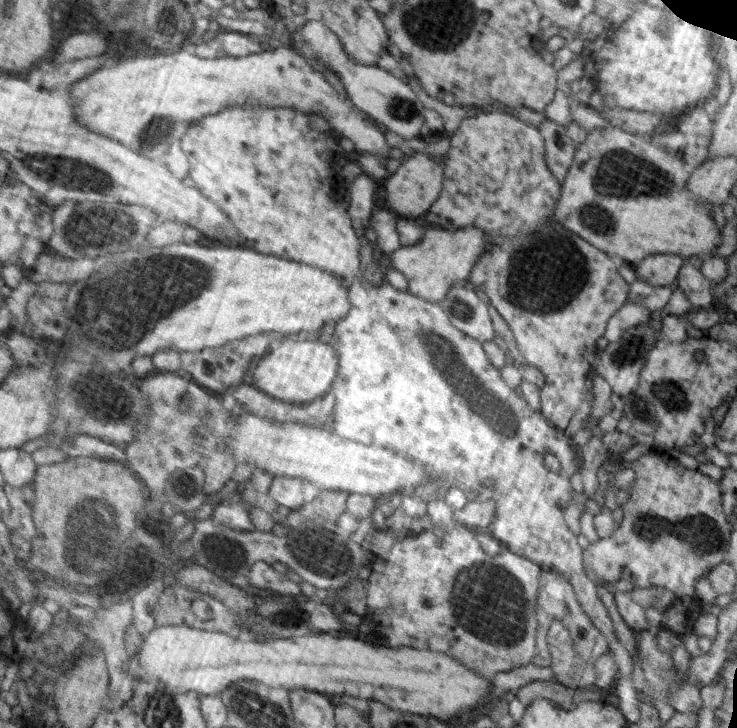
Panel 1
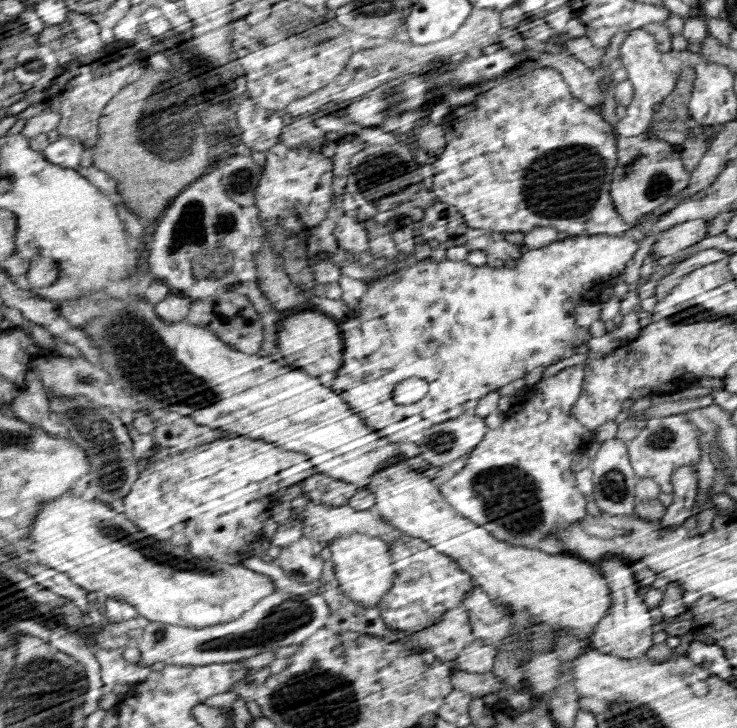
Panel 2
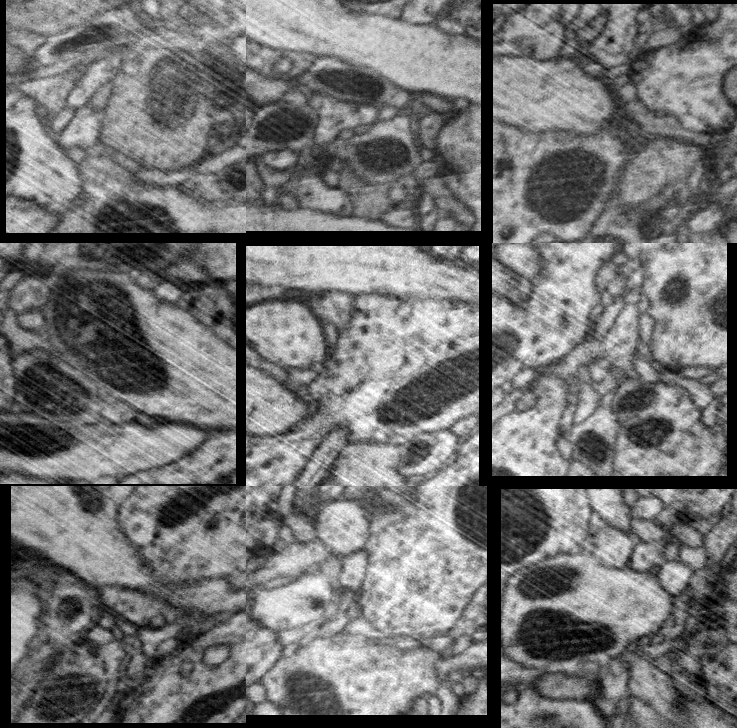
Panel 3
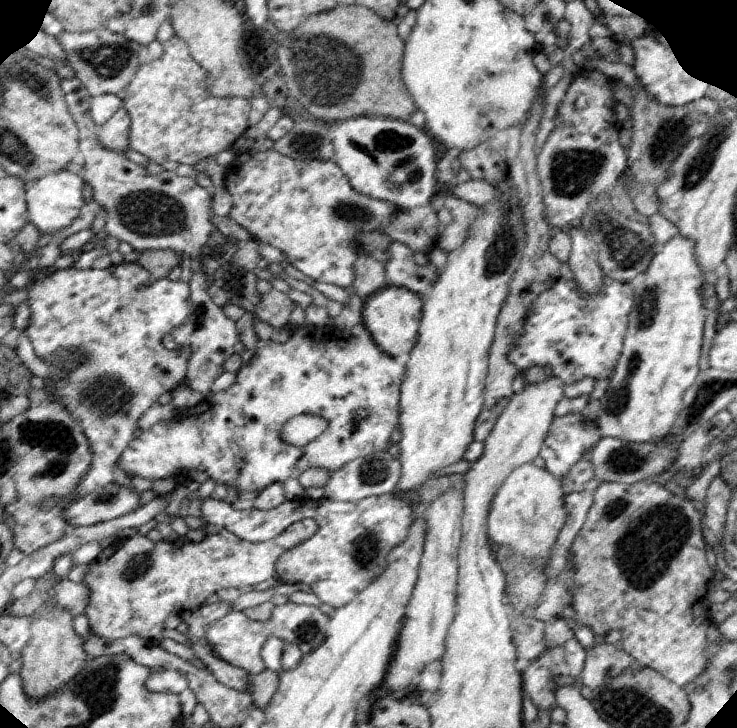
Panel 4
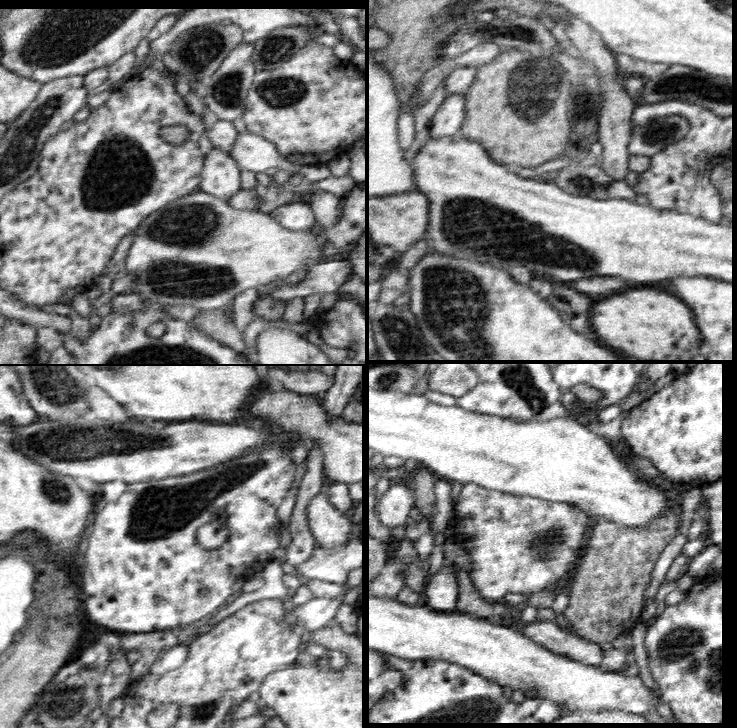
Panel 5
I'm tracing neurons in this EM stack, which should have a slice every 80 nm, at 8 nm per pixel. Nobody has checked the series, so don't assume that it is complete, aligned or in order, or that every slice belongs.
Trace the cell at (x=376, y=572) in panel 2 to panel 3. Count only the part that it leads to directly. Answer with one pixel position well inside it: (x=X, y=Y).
(x=341, y=526)

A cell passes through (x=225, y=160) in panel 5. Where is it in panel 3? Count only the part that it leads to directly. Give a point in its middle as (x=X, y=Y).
(x=609, y=547)

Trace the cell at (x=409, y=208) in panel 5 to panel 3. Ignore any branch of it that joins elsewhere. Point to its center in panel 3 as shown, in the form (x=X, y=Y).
(x=23, y=222)

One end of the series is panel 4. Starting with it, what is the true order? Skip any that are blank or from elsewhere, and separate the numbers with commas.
4, 2, 1, 3, 5

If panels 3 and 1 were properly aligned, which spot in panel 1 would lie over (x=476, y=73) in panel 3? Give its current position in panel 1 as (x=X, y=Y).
(x=384, y=667)

